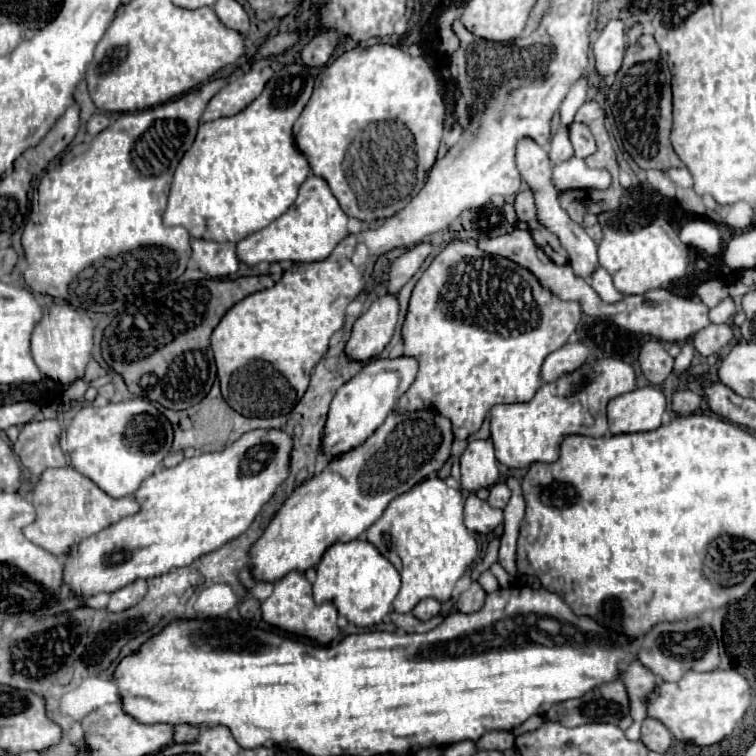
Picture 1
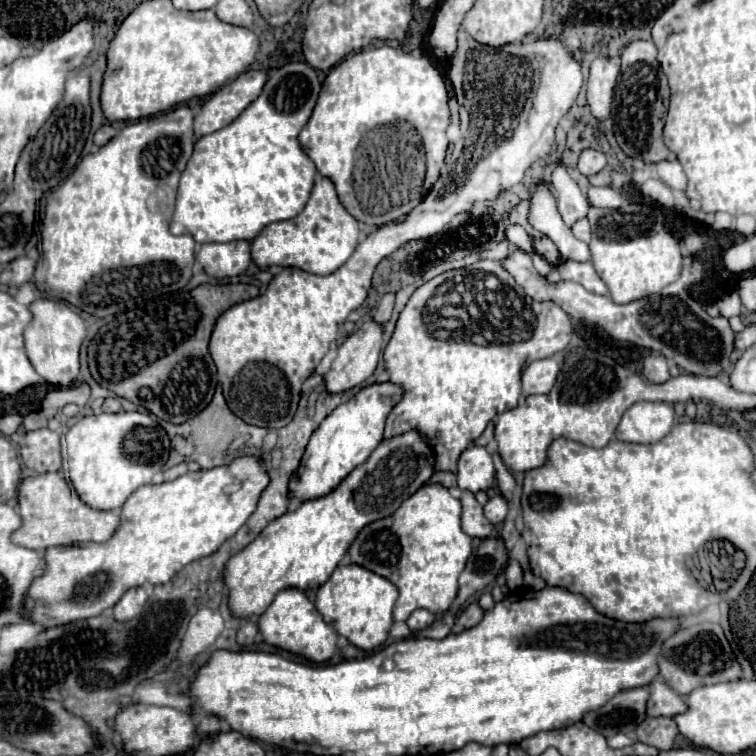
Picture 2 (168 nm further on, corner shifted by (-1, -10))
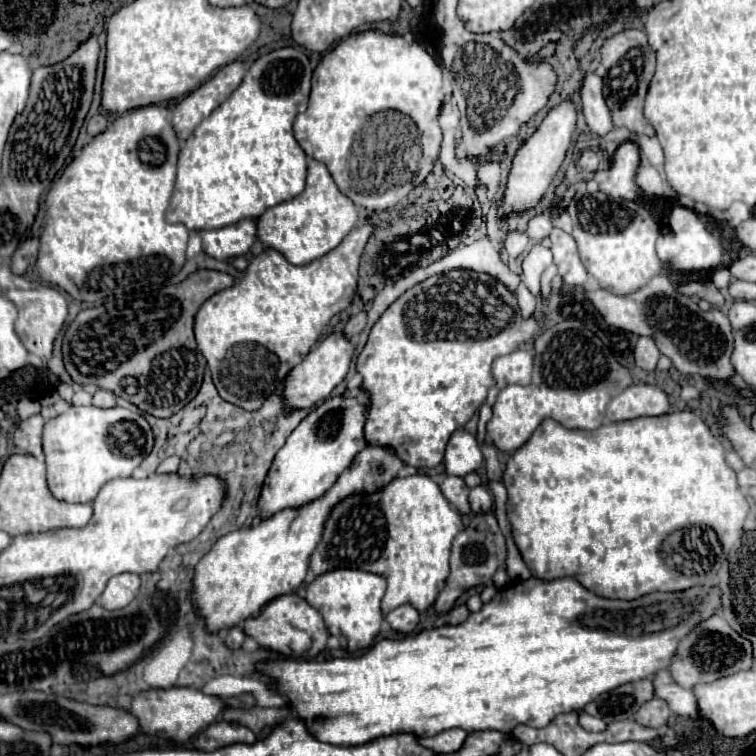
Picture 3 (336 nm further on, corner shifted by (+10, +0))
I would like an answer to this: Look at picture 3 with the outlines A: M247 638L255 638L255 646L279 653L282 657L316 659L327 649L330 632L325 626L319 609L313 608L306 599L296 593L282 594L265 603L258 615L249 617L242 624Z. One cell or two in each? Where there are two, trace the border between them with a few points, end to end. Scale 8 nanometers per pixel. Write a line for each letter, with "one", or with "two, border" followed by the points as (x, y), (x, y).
A: one

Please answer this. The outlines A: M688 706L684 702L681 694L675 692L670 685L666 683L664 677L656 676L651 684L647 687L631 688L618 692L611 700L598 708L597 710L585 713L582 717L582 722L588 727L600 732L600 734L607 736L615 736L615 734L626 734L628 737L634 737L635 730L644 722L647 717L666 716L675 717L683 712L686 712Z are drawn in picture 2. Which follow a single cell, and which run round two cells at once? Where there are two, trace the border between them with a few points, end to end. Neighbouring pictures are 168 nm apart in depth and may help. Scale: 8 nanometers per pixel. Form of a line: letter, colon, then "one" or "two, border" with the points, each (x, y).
A: two, border (647, 686), (649, 692), (646, 702), (647, 716)

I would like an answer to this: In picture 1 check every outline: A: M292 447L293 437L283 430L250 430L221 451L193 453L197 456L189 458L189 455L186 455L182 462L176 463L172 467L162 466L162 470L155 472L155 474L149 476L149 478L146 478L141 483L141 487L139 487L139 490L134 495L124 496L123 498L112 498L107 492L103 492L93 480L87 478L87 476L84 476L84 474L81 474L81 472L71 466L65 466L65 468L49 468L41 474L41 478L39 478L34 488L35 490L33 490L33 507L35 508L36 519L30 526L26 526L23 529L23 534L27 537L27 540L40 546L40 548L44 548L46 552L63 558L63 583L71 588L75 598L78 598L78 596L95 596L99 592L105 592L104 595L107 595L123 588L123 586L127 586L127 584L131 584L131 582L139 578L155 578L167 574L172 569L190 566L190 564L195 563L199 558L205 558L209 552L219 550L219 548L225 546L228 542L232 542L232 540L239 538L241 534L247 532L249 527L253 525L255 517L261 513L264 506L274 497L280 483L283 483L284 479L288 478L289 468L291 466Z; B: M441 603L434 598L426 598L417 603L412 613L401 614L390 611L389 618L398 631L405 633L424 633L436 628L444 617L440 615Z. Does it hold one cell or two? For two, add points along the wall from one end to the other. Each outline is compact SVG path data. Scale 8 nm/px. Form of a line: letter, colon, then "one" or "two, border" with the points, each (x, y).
A: two, border (134, 495), (139, 505), (136, 512), (91, 534), (64, 558)
B: two, border (412, 612), (418, 619), (424, 620), (434, 615), (439, 615)

